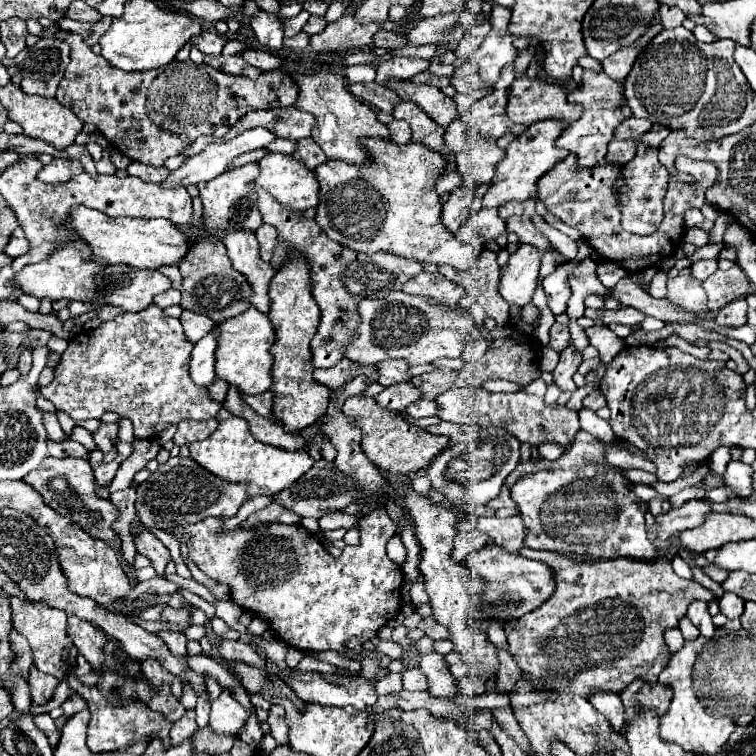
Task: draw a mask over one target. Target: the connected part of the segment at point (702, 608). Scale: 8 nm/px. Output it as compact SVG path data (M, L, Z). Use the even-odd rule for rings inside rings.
M694 601L690 607L688 607L688 615L686 615L698 629L700 629L700 635L704 637L712 637L716 627L712 623L712 617L708 613L708 605L704 601Z

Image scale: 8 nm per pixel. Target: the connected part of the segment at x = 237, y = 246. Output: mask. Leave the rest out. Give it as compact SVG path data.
M232 231L226 233L224 245L228 251L228 257L232 261L232 267L246 275L250 281L250 305L254 305L260 313L268 315L270 311L270 297L268 297L268 285L274 277L274 269L270 263L264 263L258 257L258 241L256 235L250 231Z

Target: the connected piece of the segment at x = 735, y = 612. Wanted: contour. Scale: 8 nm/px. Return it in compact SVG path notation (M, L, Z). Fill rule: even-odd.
M724 593L722 599L718 599L718 603L720 603L720 613L726 615L728 619L738 619L744 611L744 601L734 593Z

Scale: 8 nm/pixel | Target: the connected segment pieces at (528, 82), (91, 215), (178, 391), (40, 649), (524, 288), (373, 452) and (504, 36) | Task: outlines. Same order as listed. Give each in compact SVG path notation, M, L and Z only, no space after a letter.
M516 79L512 83L508 117L514 123L532 125L544 119L576 121L582 113L580 105L568 103L566 87L540 79Z
M74 205L70 211L70 221L66 221L66 225L70 225L70 229L78 233L78 239L90 247L90 259L98 265L126 263L138 269L156 269L160 265L178 265L180 259L190 251L184 233L166 219L112 219L104 213L98 213L96 209Z
M150 305L150 309L138 313L120 313L118 317L102 323L94 331L82 331L72 337L68 349L60 355L60 363L54 371L54 381L48 387L42 387L40 393L48 401L52 401L56 409L66 411L76 421L100 419L106 411L112 411L132 421L136 439L154 439L174 421L204 421L216 417L216 413L222 409L222 405L212 401L208 391L194 385L188 375L192 347L194 345L188 343L184 337L180 321L174 317L166 317L164 311L156 305Z
M10 601L10 609L12 609L12 627L28 639L32 657L34 657L34 667L38 667L38 671L50 673L62 679L66 675L64 659L62 659L64 653L68 653L66 663L70 667L76 667L78 651L70 643L70 637L66 635L66 613L62 613L60 609L50 609L48 605L42 605L42 603L36 605L30 601Z
M520 245L508 259L504 273L500 277L498 291L510 305L524 307L532 301L534 287L538 283L542 251L532 245Z
M362 395L348 397L342 405L342 411L352 419L352 423L362 431L362 451L364 455L376 465L382 467L388 473L404 475L404 473L416 473L424 469L438 453L442 453L448 447L448 437L440 435L428 435L424 429L418 429L414 425L408 425L404 419L396 417L394 411L388 411L380 407L374 399L366 399Z
M490 31L484 39L482 47L474 53L474 59L480 67L480 77L484 85L494 85L500 79L500 71L504 65L514 63L516 49L512 45L512 37L508 33Z

